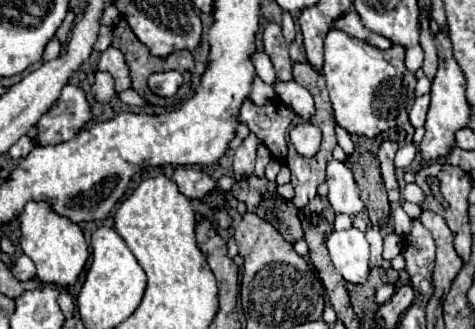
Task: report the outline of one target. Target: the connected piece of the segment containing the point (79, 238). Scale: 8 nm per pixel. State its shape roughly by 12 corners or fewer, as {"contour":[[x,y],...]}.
{"contour":[[46,202],[20,214],[36,278],[74,286],[88,260],[78,224]]}

